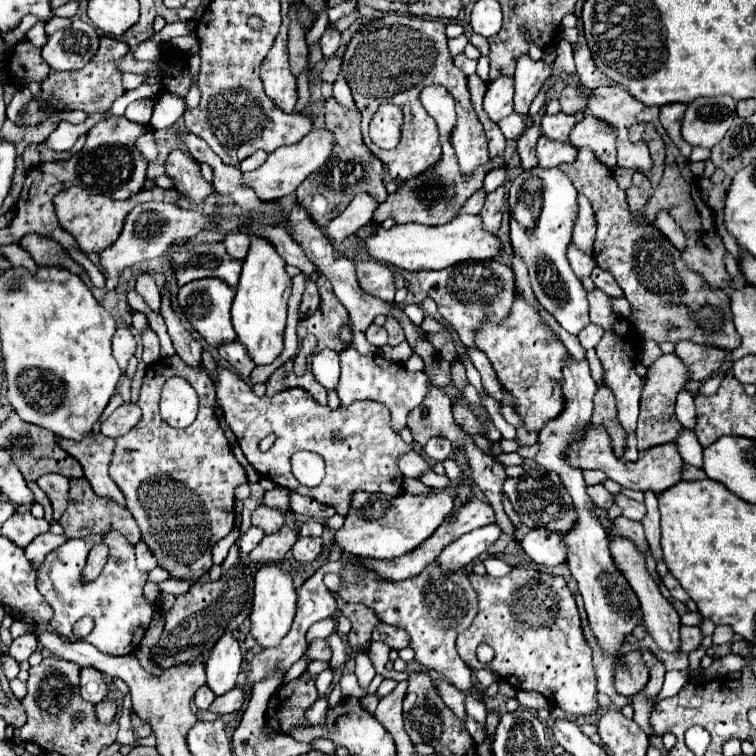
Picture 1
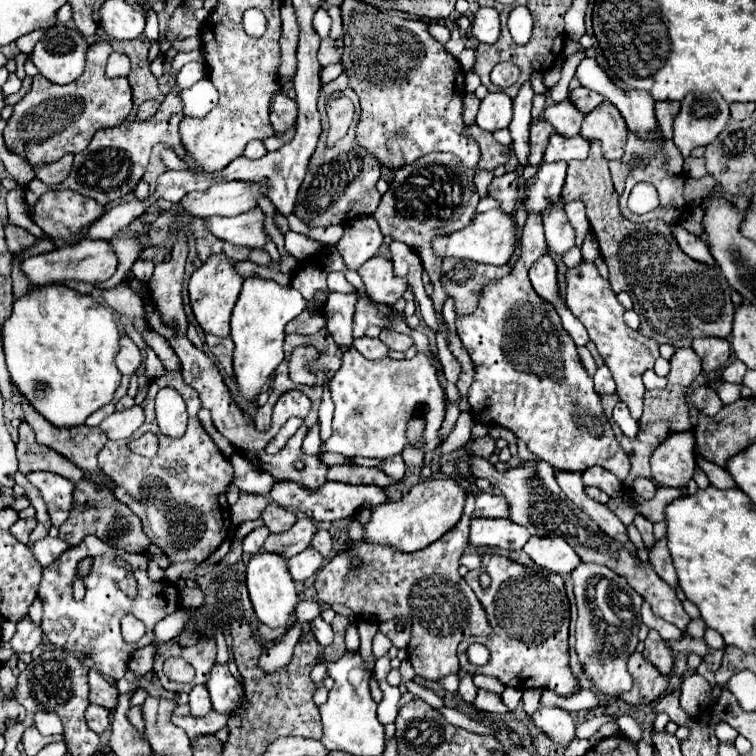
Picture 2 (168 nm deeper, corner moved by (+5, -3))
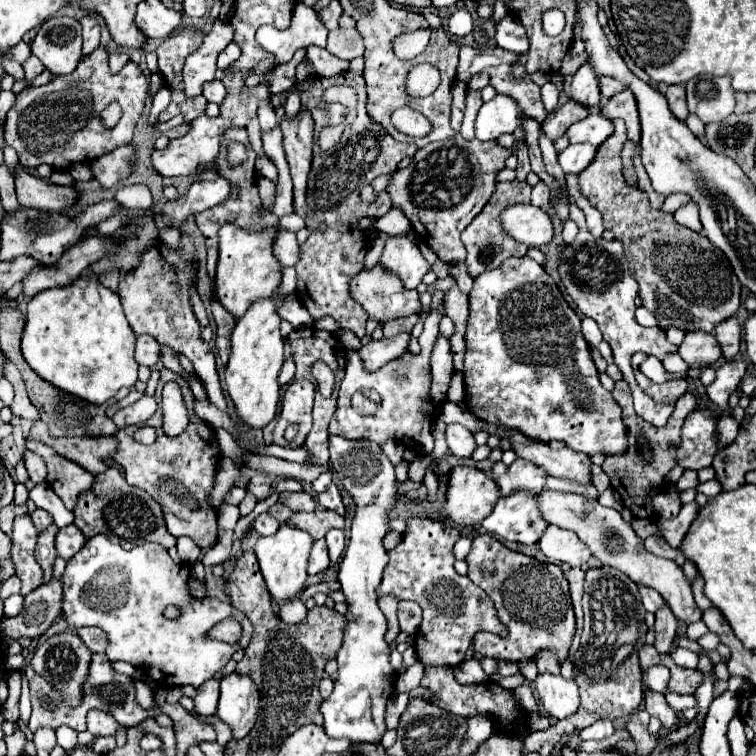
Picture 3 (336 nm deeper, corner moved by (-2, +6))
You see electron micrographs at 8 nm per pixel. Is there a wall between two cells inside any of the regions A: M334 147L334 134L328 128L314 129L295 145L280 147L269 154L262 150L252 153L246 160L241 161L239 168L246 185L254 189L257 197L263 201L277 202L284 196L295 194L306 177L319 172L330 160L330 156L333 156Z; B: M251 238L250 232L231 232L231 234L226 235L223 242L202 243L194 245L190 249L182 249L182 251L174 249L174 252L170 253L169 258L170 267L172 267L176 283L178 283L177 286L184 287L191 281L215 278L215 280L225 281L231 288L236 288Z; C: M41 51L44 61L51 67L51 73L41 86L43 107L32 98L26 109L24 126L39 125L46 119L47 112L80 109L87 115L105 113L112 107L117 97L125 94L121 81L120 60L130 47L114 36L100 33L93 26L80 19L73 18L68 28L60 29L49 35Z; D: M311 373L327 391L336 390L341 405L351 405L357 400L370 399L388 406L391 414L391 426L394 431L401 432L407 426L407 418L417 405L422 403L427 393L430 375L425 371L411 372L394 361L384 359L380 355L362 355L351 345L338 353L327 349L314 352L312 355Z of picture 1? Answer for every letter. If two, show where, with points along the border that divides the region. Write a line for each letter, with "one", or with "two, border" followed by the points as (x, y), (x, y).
A: two, border (267, 154), (265, 160), (259, 166), (242, 173)
B: two, border (223, 242), (225, 251), (231, 257), (242, 260)
C: two, border (100, 33), (95, 53), (83, 67), (66, 71), (51, 70)
D: two, border (339, 353), (340, 372), (335, 389)

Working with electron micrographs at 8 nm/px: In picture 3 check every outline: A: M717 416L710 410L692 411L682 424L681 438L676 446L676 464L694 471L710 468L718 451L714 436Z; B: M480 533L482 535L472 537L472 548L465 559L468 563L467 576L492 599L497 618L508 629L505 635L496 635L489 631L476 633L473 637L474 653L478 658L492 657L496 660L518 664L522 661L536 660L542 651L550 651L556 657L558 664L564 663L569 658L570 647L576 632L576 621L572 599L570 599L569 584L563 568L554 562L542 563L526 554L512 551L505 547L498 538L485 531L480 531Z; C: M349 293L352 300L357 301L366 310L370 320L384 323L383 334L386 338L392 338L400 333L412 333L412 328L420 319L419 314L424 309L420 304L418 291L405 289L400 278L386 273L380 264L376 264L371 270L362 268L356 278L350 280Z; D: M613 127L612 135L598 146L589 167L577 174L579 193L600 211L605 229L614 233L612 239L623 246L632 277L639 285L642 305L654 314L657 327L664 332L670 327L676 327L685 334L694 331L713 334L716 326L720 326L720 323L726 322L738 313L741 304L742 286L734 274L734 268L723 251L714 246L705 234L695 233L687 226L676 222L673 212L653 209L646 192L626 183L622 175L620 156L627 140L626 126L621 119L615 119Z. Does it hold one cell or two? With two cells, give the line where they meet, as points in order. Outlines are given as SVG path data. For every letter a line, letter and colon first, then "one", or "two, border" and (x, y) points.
A: one
B: one
C: two, border (418, 314), (399, 316), (384, 323)
D: one

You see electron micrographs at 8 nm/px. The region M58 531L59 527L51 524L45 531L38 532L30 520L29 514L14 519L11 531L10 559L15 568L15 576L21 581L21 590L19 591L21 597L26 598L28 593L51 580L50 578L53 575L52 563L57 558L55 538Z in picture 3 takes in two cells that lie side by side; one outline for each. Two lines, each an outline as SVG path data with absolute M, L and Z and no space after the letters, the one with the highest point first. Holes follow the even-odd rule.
M29 514L16 517L11 531L10 559L15 576L21 581L19 595L26 595L44 583L44 570L37 563L35 546L39 532L30 520Z
M51 524L45 531L39 532L37 543L35 546L35 557L37 563L44 570L44 583L48 583L53 575L52 563L57 558L57 551L55 548L55 538L59 531L59 527Z

